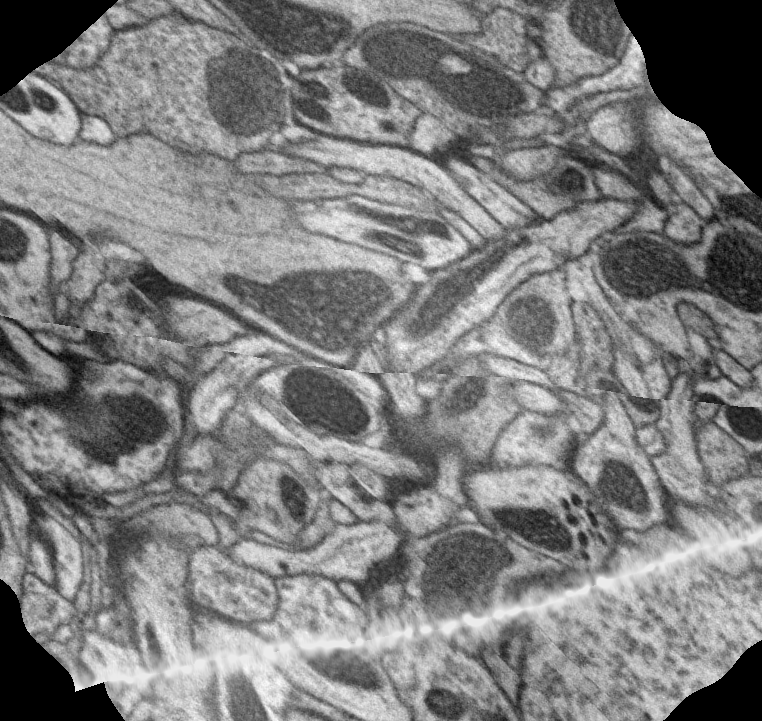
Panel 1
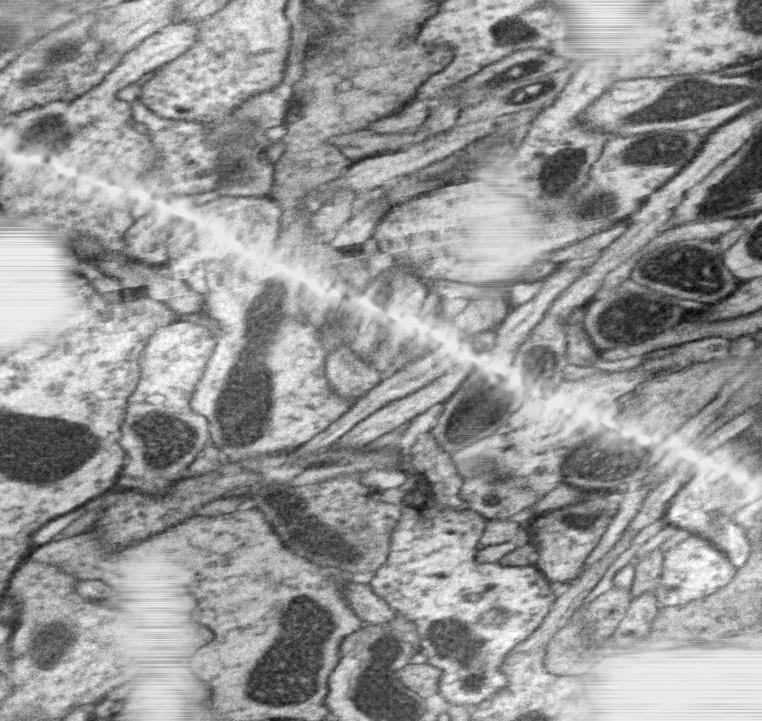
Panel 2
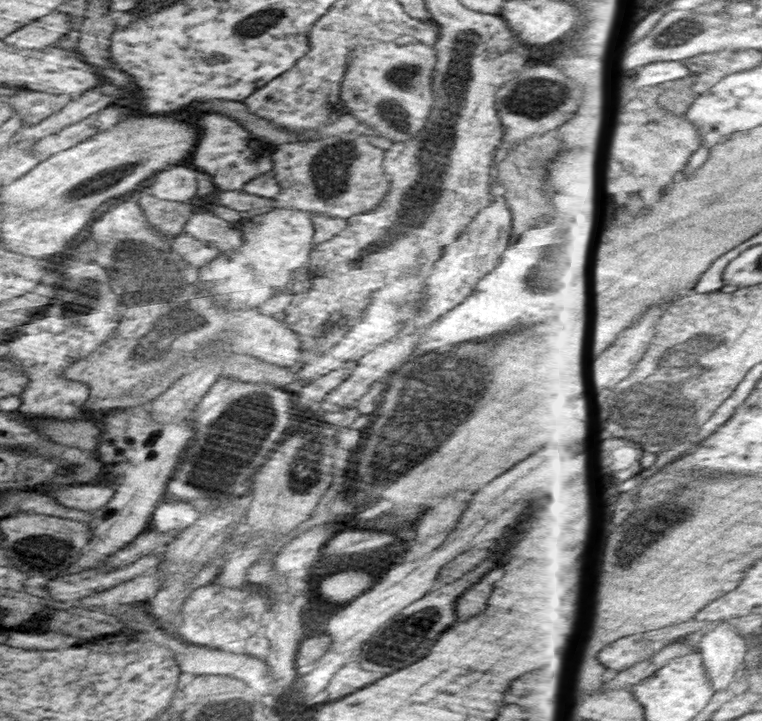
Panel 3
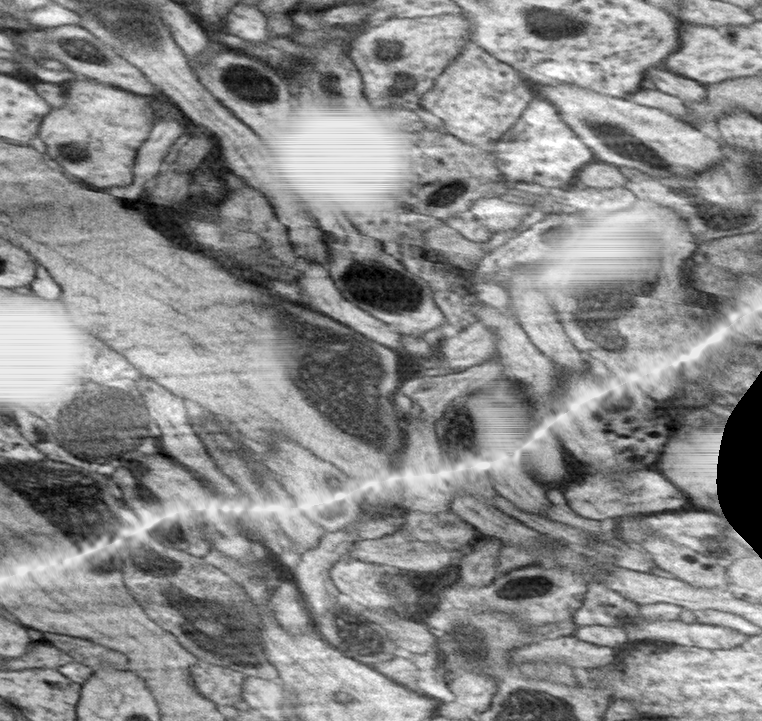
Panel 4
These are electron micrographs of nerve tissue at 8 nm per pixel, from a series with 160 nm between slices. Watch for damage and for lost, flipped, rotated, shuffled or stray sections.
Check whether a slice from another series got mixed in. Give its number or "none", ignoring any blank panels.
none

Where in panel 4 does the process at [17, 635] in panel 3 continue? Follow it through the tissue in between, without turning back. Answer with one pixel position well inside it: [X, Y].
[601, 608]

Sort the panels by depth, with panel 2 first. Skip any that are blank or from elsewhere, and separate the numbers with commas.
2, 1, 4, 3

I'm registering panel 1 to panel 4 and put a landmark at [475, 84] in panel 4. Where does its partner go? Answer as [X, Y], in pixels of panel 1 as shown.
[221, 600]

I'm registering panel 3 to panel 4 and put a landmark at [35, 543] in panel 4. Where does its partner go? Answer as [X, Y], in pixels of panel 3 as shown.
[711, 535]

